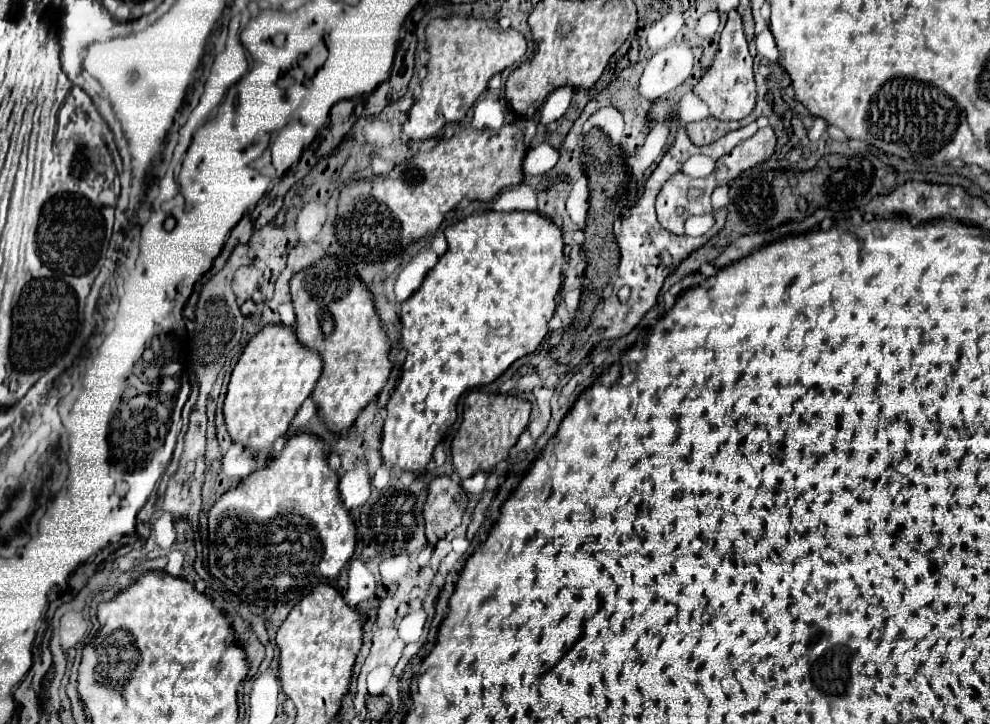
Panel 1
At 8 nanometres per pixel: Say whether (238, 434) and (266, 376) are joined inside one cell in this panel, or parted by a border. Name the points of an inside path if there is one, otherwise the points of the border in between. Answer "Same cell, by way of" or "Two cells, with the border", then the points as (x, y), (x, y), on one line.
Same cell, by way of (242, 434), (249, 410)

